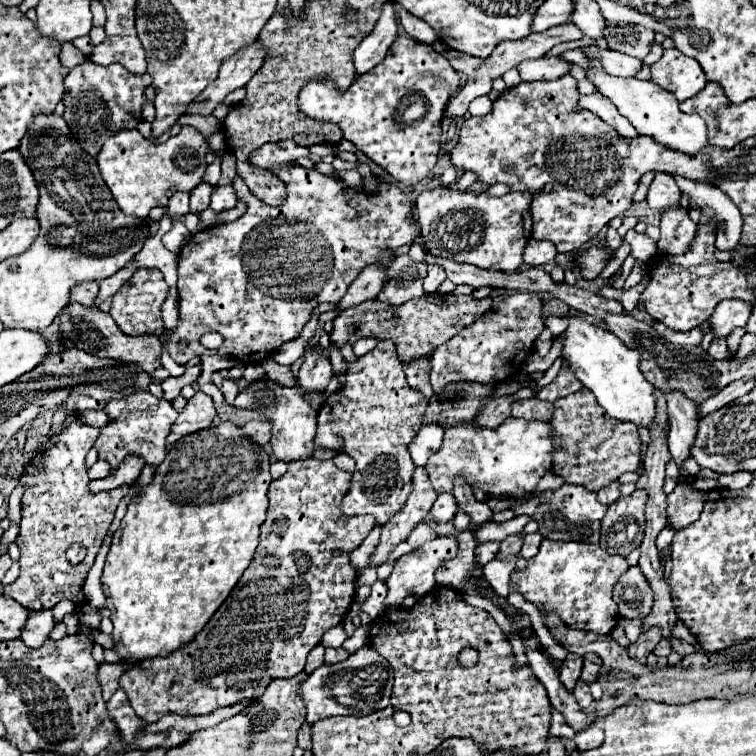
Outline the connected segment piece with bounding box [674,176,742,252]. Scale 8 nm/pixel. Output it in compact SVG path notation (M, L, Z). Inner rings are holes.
M674 176L680 184L680 190L690 196L692 206L698 206L704 216L708 216L718 226L716 248L718 250L734 250L740 232L742 232L742 216L736 204L716 186L708 182L692 182L682 176Z

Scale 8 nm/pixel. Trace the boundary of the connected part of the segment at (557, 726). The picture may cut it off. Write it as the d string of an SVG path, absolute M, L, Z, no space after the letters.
M552 712L552 728L550 728L550 734L556 736L556 738L572 738L574 736L574 730L566 724L564 716L560 712Z

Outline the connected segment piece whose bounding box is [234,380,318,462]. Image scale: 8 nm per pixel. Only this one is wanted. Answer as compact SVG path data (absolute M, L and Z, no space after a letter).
M260 380L250 384L244 392L240 392L234 400L236 408L246 408L256 412L258 416L266 418L272 422L274 432L272 432L272 450L274 456L282 462L294 462L302 458L310 458L314 454L314 436L316 436L316 412L306 404L302 392L298 386L294 388L284 388L280 384L274 384L270 380Z

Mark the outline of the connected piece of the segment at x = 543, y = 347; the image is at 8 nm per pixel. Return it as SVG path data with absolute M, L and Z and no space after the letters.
M545 328L542 334L535 341L534 352L540 357L546 356L552 347L553 337L552 332L548 328Z

